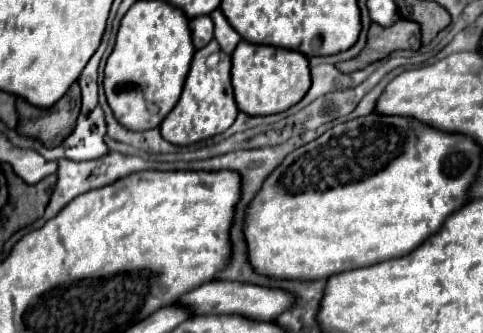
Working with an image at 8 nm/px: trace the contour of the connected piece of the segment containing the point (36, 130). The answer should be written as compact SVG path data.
M74 83L66 95L50 109L40 109L24 99L16 99L18 133L42 141L44 147L60 145L74 129L80 113L80 87Z

